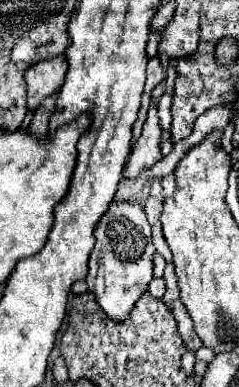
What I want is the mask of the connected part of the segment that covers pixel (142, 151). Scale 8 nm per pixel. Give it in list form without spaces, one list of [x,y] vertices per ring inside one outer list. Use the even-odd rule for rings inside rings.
[[[151,102],[147,122],[143,126],[143,132],[139,140],[133,144],[133,152],[129,156],[129,162],[123,170],[123,178],[137,178],[143,170],[153,166],[161,158],[161,124],[157,118],[157,104]]]

